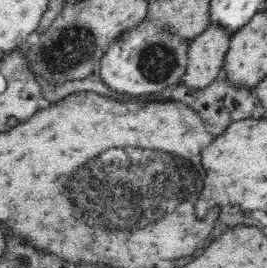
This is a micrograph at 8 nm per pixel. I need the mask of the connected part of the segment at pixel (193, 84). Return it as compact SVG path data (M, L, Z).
M210 25L190 43L188 48L188 68L180 84L184 83L190 89L200 89L210 86L222 76L224 61L232 32L221 25Z

